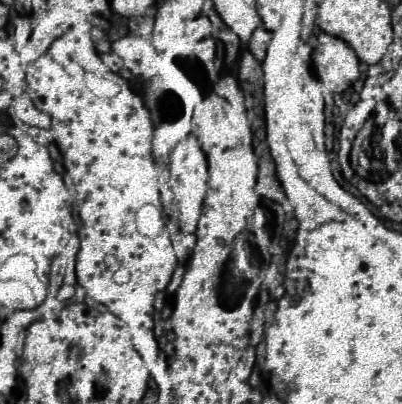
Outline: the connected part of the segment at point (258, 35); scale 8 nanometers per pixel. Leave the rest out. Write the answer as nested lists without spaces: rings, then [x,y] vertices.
[[[256,29],[250,37],[250,41],[246,43],[246,51],[252,53],[258,61],[262,61],[266,57],[266,47],[270,41],[270,33],[264,29]]]

